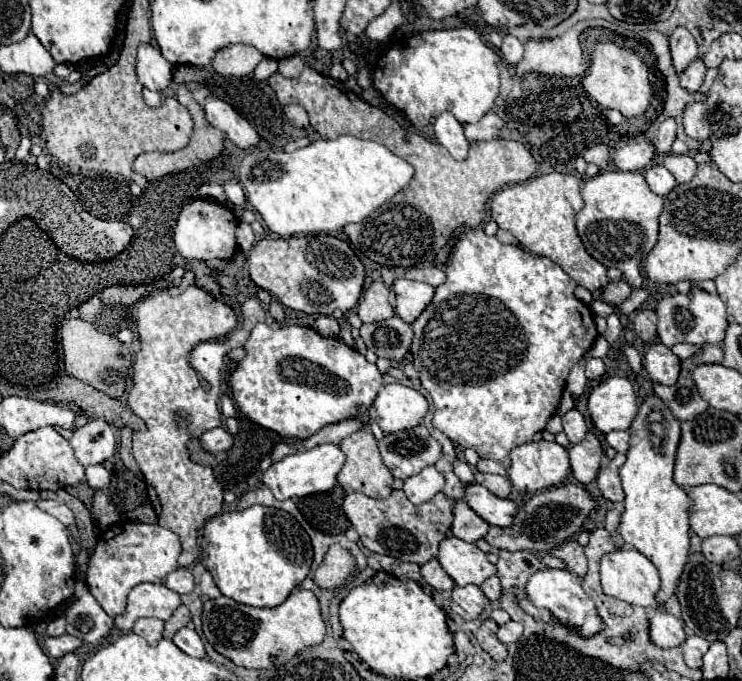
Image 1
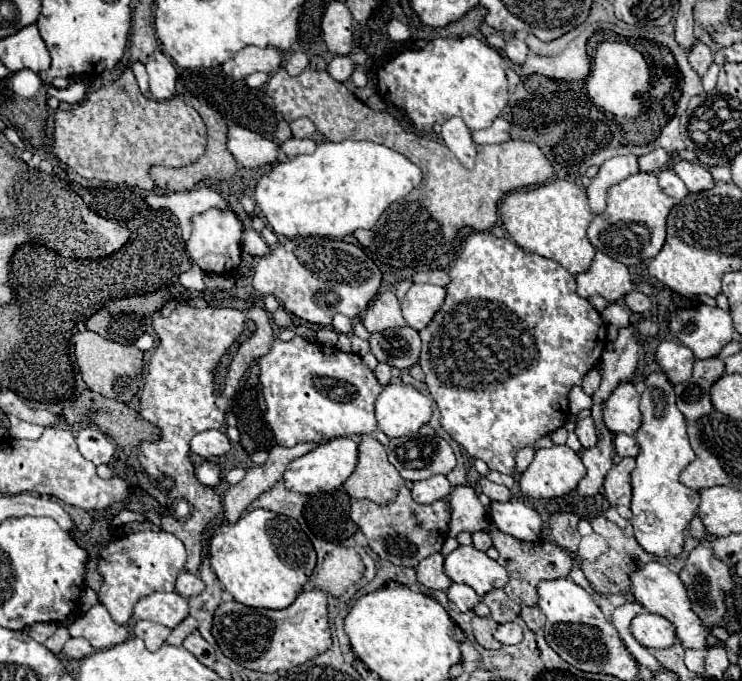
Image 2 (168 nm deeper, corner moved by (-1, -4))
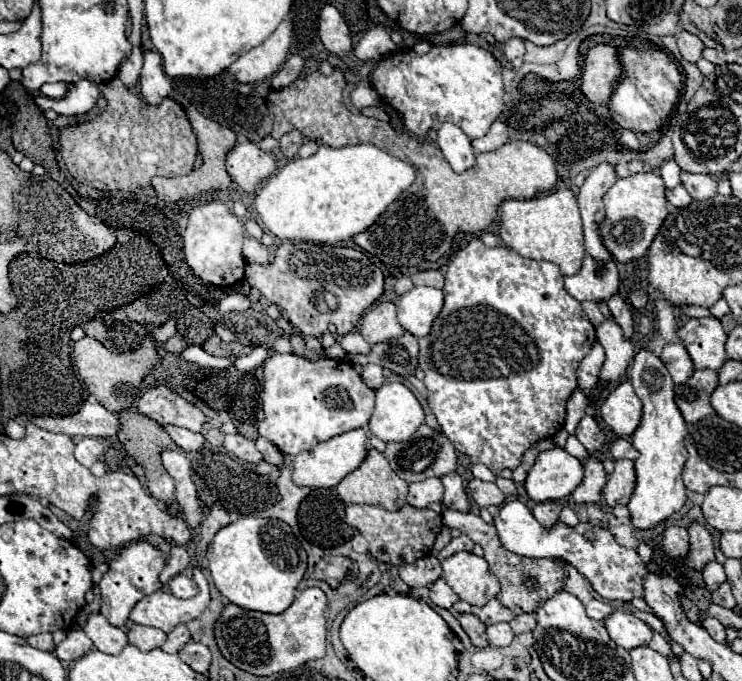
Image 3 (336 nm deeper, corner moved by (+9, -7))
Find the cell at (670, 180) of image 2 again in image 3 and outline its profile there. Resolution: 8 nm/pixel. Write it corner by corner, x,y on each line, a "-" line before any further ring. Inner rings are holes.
682,184
676,186
674,190
668,190
668,192
666,192
666,198
668,198
668,202
670,202
672,206
678,206
678,208
688,206
688,204
692,202
692,196
686,192
686,188
684,188

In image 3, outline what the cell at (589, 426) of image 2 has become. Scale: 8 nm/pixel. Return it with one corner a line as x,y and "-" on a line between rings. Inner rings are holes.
584,416
576,428
576,438
584,444
586,450
596,452
606,444
606,434
600,428
598,420
594,416

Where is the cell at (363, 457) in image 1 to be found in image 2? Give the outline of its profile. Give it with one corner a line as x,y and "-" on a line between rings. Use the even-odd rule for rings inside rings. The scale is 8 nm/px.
360,435
358,465
344,483
350,499
370,499
378,505
388,505
396,499
404,479
388,463
384,447
374,435

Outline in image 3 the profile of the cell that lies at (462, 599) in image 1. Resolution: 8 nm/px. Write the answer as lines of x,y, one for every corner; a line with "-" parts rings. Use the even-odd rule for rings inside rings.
438,578
438,580
430,586
430,600
432,600
436,606
450,608
454,602
458,602
458,596
456,596
456,592
454,592
442,578

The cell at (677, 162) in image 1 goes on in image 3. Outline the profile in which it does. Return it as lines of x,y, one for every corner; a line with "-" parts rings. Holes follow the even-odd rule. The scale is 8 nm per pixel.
682,172
682,186
688,190
688,194
694,200
708,200
716,194
716,178
710,174
690,174
690,172

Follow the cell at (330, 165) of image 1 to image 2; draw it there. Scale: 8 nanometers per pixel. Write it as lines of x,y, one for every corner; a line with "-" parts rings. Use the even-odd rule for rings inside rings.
324,141
316,147
312,155
296,155
284,163
270,165
258,179
254,189
254,199
274,229
276,235
296,239
296,237
328,237
342,239
356,229
370,229
376,225
384,209
406,197
422,181
422,171
394,149
372,143
372,141

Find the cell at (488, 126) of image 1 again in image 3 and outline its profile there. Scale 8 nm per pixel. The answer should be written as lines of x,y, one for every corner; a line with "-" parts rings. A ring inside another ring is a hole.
496,120
490,126
486,136
472,140
472,146
474,146
476,152
492,152
492,150
504,146
506,142
508,142
508,126
504,122
500,122
500,120

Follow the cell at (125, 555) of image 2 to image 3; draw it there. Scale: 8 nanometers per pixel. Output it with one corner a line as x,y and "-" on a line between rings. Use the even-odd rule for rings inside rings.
142,540
124,546
118,552
118,556
112,562
108,562
110,570
102,576
98,586
100,586
100,596
102,596
100,612
108,618
108,622
112,626
126,626
128,624
128,614
136,606
136,602
162,588
162,584
158,580
158,574
164,568
164,564
166,562
164,562
162,552
154,546
150,546
148,542
142,542

